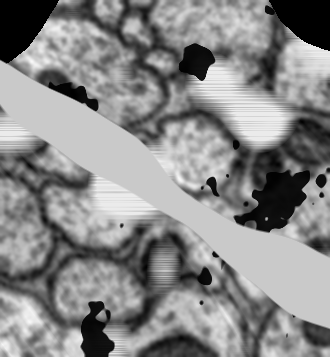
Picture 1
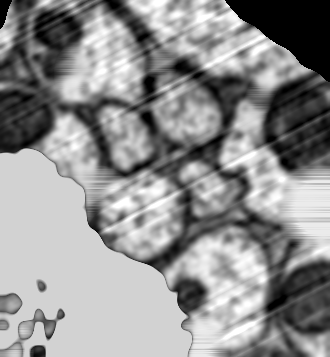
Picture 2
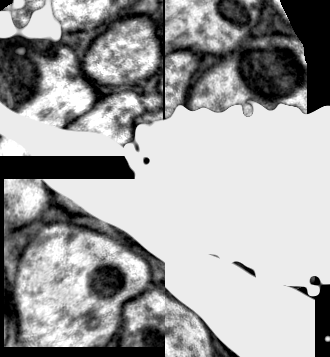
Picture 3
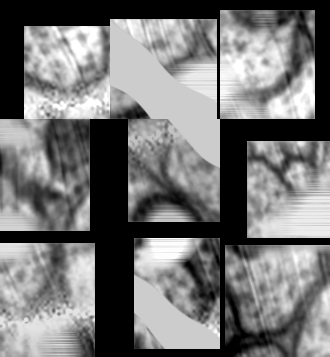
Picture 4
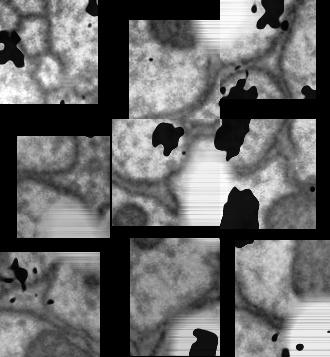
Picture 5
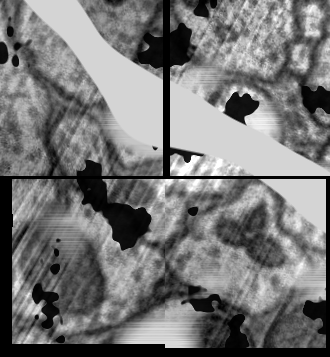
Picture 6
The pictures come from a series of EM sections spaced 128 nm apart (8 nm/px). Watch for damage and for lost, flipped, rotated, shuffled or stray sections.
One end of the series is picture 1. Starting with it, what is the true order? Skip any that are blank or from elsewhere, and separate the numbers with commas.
1, 6, 5, 4, 3, 2

